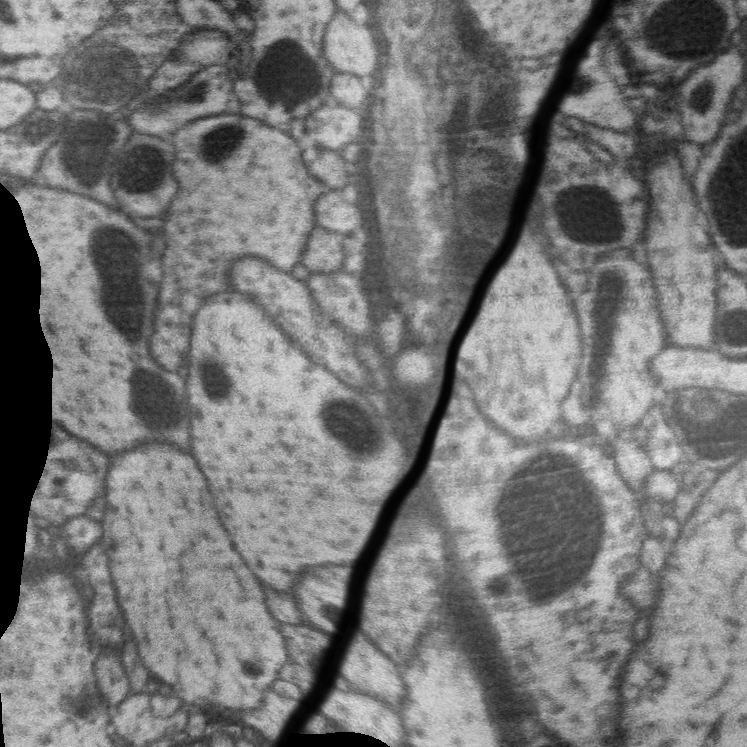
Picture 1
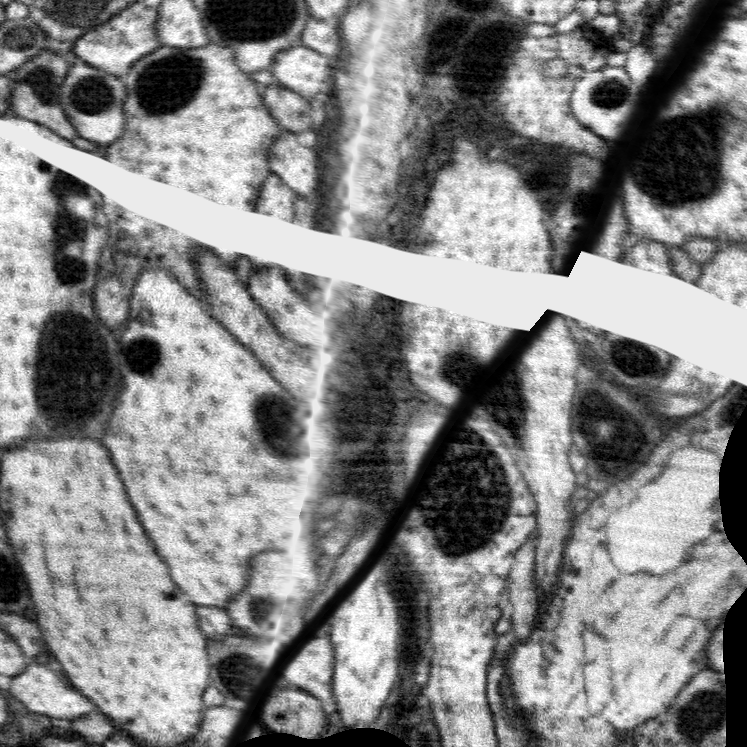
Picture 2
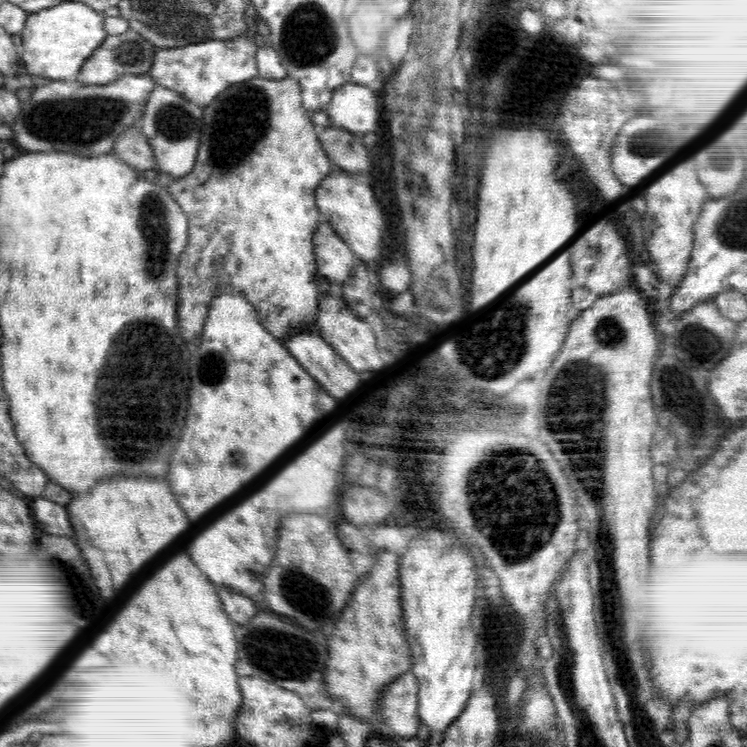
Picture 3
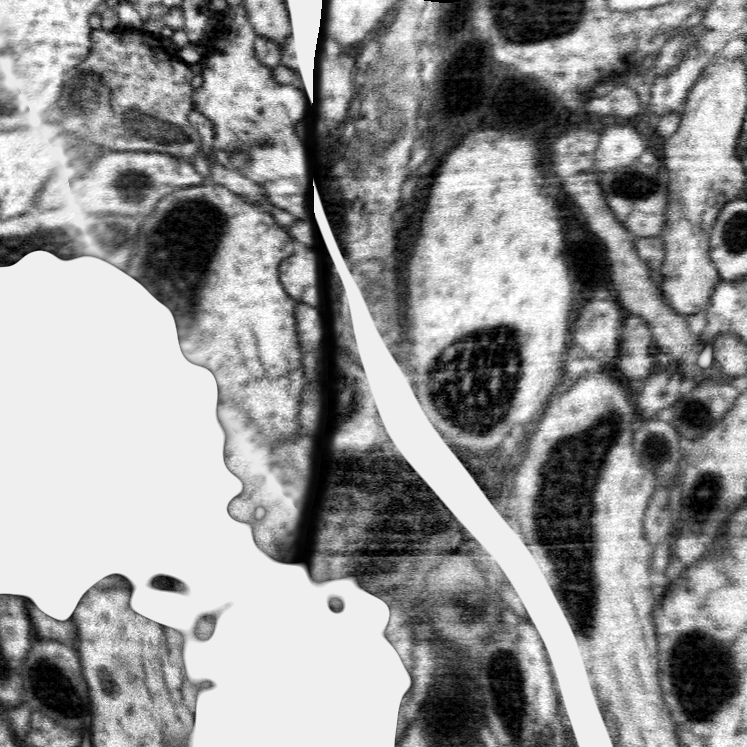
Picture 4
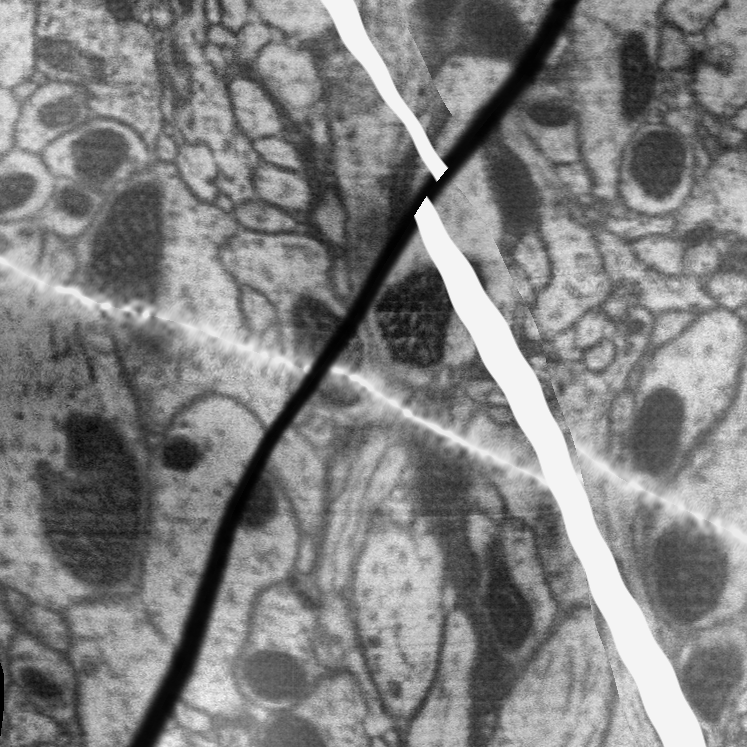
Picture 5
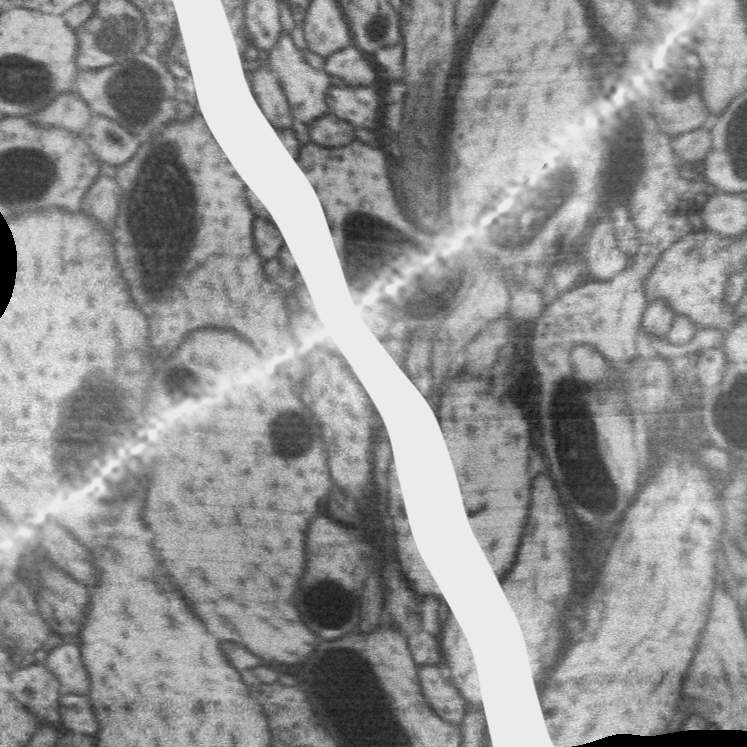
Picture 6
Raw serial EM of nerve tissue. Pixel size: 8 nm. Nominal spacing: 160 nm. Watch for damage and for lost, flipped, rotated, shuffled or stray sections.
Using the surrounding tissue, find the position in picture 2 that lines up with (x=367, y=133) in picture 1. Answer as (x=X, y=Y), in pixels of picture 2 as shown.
(x=332, y=77)

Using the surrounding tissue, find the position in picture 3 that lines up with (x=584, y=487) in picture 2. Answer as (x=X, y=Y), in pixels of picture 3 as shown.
(x=655, y=484)

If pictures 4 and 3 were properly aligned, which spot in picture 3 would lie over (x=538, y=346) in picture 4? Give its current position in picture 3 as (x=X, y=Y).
(x=555, y=286)

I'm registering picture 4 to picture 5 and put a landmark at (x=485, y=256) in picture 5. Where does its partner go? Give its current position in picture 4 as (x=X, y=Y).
(x=538, y=290)

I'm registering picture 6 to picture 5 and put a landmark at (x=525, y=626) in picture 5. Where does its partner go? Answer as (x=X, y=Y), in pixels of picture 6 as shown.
(x=609, y=529)

